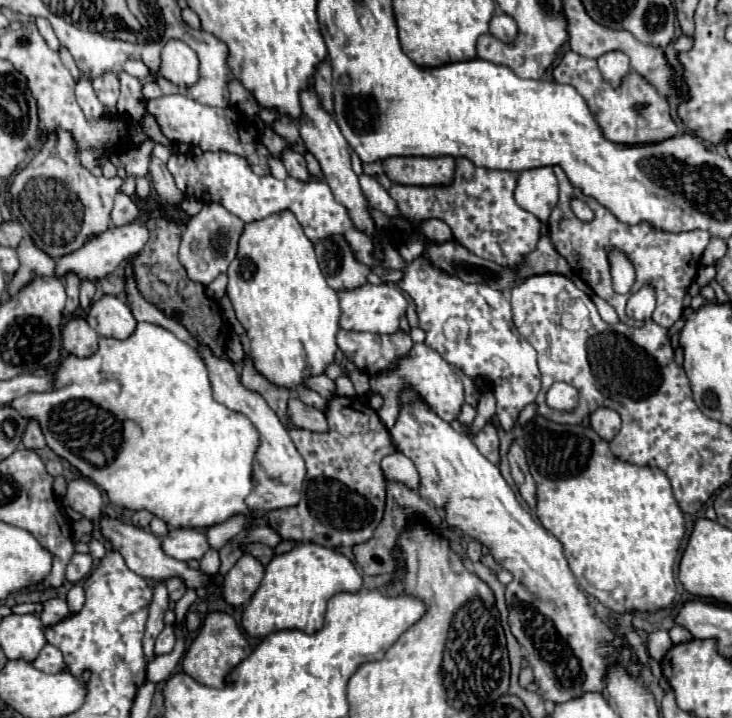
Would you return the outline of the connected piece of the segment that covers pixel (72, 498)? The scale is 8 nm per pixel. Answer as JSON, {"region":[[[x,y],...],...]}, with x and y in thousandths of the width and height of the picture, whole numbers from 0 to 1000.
{"region":[[[108,664],[92,675],[89,701],[94,709],[105,712],[116,723],[135,723],[138,706],[141,706],[141,692],[127,670]]]}

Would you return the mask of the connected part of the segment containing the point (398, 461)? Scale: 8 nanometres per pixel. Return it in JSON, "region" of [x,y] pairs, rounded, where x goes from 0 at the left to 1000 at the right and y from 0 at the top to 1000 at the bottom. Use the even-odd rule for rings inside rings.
{"region":[[[545,628],[523,636],[520,653],[523,653],[529,667],[548,670],[548,673],[553,673],[561,681],[572,678],[572,659],[570,659],[564,642],[559,636],[553,636],[551,631],[545,631]]]}

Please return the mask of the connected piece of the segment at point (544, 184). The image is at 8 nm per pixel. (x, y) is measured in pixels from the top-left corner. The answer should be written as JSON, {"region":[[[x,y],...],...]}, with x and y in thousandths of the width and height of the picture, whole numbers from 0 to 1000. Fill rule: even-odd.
{"region":[[[731,233],[709,241],[704,280],[742,311],[750,305],[753,291],[761,286],[761,272],[764,260],[755,233]]]}

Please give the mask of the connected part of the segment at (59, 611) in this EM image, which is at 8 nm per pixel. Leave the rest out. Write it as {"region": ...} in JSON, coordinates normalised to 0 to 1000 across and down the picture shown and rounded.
{"region":[[[64,834],[59,840],[59,851],[56,851],[56,865],[61,873],[81,868],[83,862],[89,862],[94,857],[92,851],[92,840],[86,834]]]}

